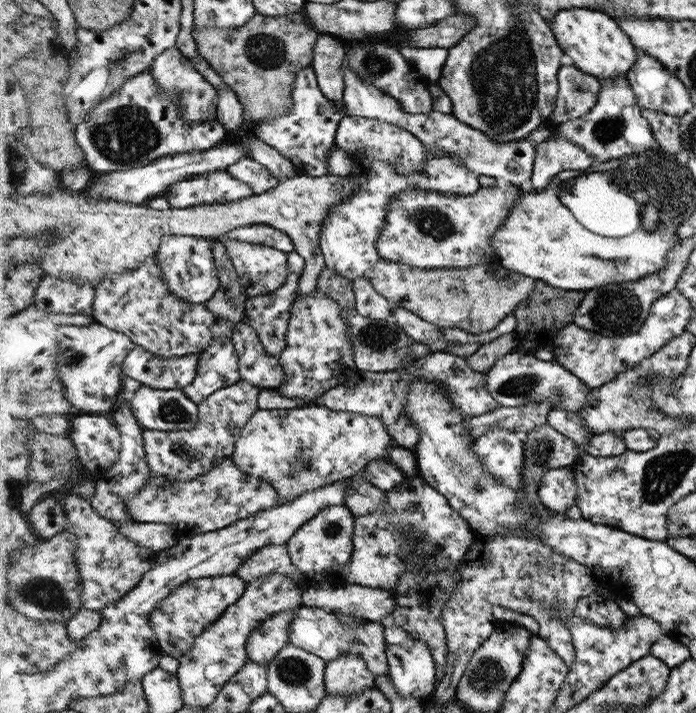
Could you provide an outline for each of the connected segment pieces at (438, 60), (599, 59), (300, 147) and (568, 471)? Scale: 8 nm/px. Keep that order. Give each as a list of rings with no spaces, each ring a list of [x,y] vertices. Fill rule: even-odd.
[[[410,48],[403,50],[406,62],[416,65],[429,83],[436,83],[442,74],[448,56],[447,48]]]
[[[572,7],[556,12],[552,18],[552,31],[560,46],[582,73],[594,75],[598,80],[627,76],[638,57],[638,48],[619,22],[605,11],[590,10],[588,7]]]
[[[312,65],[302,69],[292,87],[292,109],[288,115],[270,117],[256,122],[255,136],[279,151],[287,160],[295,164],[298,175],[322,177],[329,175],[327,153],[335,145],[339,122],[345,110],[338,108],[318,89],[316,74]]]
[[[572,468],[550,469],[544,473],[537,494],[548,511],[567,515],[567,510],[578,501],[578,480]]]

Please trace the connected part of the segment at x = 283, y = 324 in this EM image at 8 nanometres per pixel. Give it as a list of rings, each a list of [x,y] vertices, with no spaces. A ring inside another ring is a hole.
[[[290,273],[284,285],[272,293],[247,298],[245,322],[252,326],[268,355],[278,357],[285,349],[285,338],[299,277]]]

